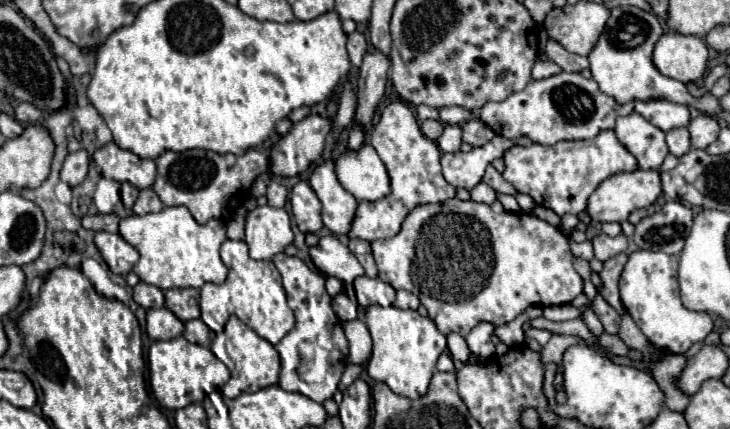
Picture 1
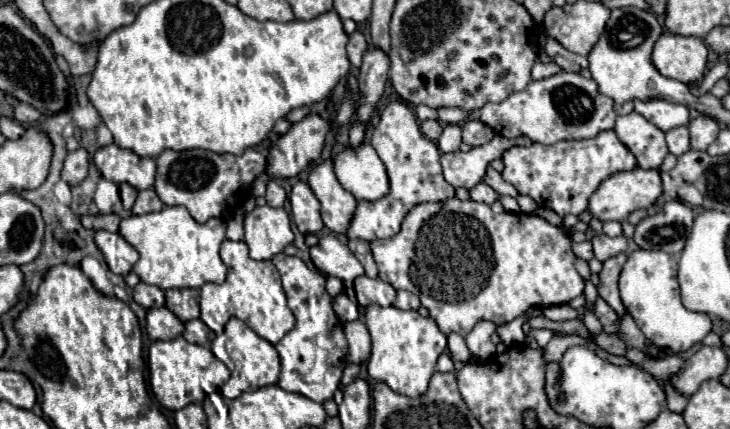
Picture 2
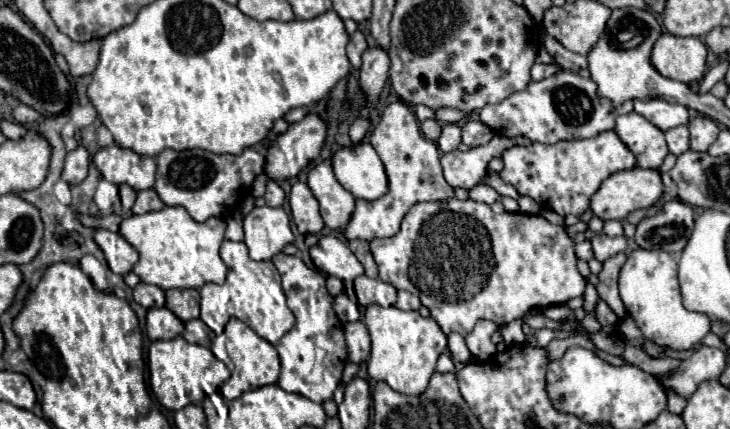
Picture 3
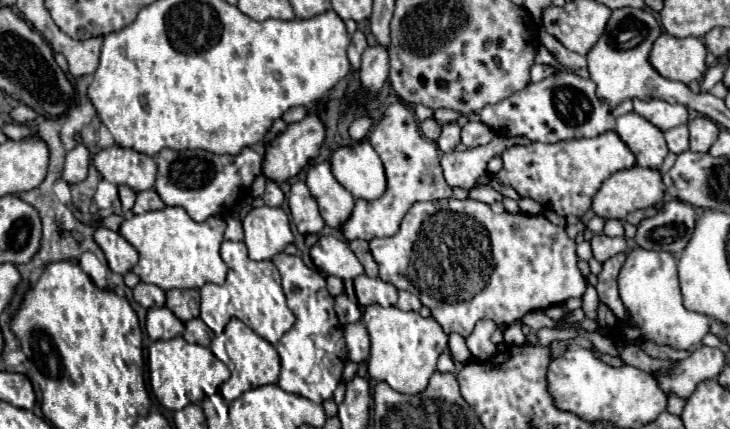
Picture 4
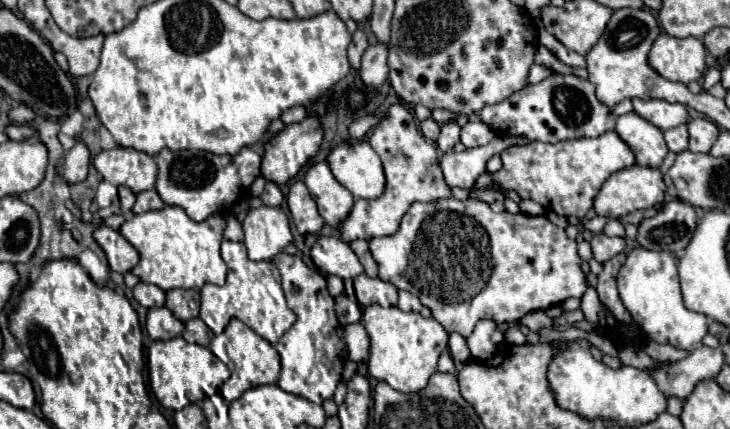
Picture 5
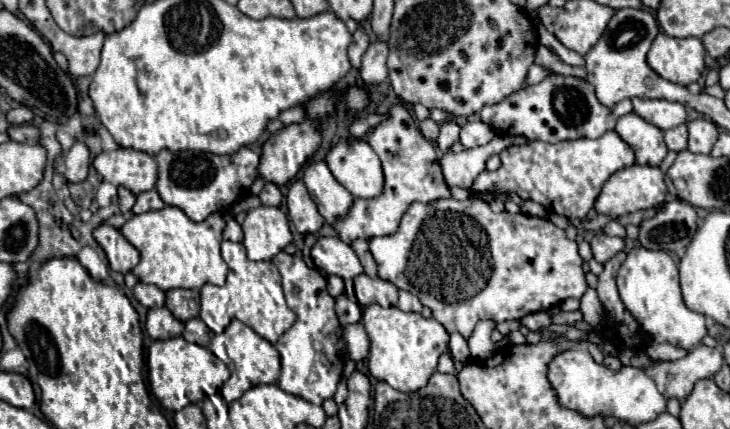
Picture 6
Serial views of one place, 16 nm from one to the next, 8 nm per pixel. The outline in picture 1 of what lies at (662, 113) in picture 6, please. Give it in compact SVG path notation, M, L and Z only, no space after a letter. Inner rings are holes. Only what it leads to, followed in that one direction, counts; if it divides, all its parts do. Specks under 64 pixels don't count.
M650 100L650 102L636 102L636 112L652 122L662 132L688 126L690 110L684 104L668 102L668 100Z

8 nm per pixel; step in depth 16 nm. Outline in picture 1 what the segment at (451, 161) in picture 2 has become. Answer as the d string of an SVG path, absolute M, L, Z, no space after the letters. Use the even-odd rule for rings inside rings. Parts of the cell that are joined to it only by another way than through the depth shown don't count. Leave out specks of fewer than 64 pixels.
M496 134L484 146L478 146L470 152L452 152L442 154L442 174L448 184L456 188L472 190L483 179L487 166L497 158L503 157L506 150L514 145L531 146L528 137L515 139L504 138Z

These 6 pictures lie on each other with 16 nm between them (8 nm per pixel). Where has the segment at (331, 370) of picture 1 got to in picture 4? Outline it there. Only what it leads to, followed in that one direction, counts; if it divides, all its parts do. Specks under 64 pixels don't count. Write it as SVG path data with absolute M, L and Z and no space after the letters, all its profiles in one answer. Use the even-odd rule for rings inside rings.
M280 252L272 258L272 262L276 264L276 268L282 276L282 288L284 288L286 300L288 300L288 308L296 316L296 324L292 326L292 330L288 330L280 338L280 342L276 344L276 350L278 350L280 362L282 362L278 386L286 392L300 394L316 404L322 404L324 400L332 398L334 388L338 386L338 382L342 378L342 368L344 368L344 362L348 356L344 336L342 336L342 326L340 326L336 312L334 312L334 298L326 290L326 278L318 270L310 270L302 262L302 258L288 256L288 254ZM316 348L326 350L326 356L322 360L324 374L322 374L322 382L308 384L306 376L310 374L310 366L314 364L314 350Z

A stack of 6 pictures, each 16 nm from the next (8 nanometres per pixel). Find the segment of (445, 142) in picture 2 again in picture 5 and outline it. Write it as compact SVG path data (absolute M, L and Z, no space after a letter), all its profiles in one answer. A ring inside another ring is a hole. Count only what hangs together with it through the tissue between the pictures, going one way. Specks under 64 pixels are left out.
M446 122L442 124L442 132L440 132L440 138L436 140L438 148L442 152L450 152L454 148L454 144L460 142L460 126L456 122Z

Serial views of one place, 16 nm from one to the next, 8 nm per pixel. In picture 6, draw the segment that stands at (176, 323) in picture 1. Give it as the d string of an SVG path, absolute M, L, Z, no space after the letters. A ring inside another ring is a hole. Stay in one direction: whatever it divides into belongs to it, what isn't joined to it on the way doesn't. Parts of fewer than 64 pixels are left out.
M150 308L146 320L146 332L152 340L168 340L182 334L184 324L174 318L168 308Z

